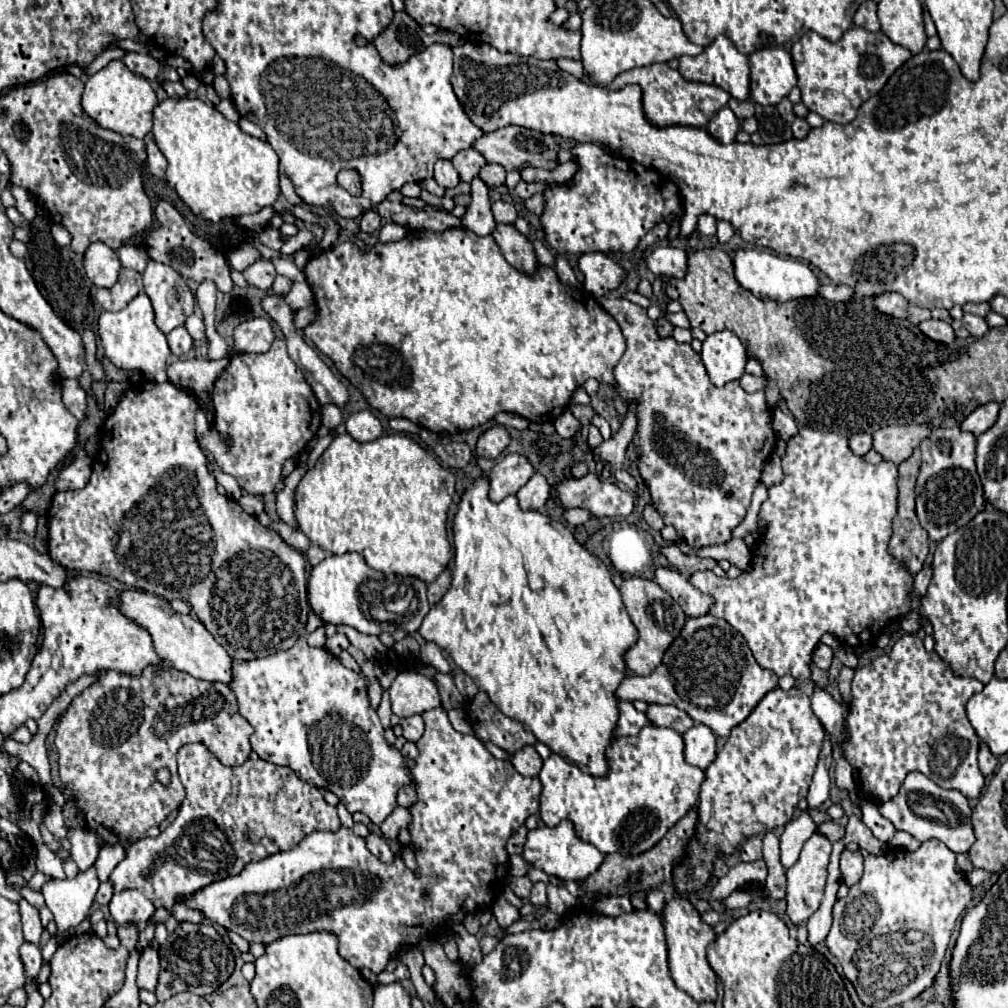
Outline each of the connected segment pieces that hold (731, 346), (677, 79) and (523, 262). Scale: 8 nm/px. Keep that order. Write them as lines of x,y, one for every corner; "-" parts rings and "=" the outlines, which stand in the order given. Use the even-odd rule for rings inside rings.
730,330
708,334
702,342
700,358
714,386
738,380
744,374
744,364
748,360
746,348
=
650,64
642,68
632,68
628,72
622,72
616,76
612,84
608,84
610,90
620,90
626,84
640,84
644,90
644,112
648,120
656,126
672,126
672,124
684,124
684,126
696,126
706,128
710,118
728,104
730,94
718,86
702,84
702,82
690,82
686,80
678,70
672,70
666,64
=
498,224
494,230
494,240
500,246
504,258
520,272
532,276
532,272
536,272
536,264
538,258
534,254
532,242
520,234
512,224

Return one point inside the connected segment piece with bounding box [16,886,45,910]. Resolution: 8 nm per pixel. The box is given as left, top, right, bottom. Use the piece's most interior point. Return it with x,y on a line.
36,899

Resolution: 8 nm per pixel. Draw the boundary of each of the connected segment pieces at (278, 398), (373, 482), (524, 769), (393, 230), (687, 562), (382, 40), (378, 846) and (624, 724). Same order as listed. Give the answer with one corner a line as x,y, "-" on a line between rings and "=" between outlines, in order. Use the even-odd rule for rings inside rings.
274,340
266,354
236,354
215,382
212,404
216,412
212,436
218,440
218,450
212,450
214,458
226,474
238,480
242,490
256,496
274,492
282,478
284,462
298,456
320,428
320,404
302,370
288,358
286,342
282,340
=
340,434
340,436
336,436
332,440
332,444
320,456
318,464
314,466
314,470
308,470
304,474
304,478
300,480
300,484
296,488
296,520
298,520
300,530
308,536
308,540
312,544
320,546
326,552
332,552
332,554
358,552
360,556
364,556
366,564
370,568
374,568
374,570
400,574
400,576
416,576
420,580
424,580
426,584
430,584
432,580
436,580
436,576
452,560
452,548
450,548
450,542
448,542
448,536
446,536
446,520
448,520
448,508
453,502
455,484
456,478
452,472
444,470
432,454
428,454
420,444
416,444
412,438
408,438
404,434
388,434
388,436
382,436
382,438
378,438
374,442
366,442
366,444
358,444
350,434
=
524,746
522,750
512,754
512,766
522,776
538,776
538,772
542,768
542,758
534,746
=
388,222
386,226
380,228
380,242
390,242
390,240
402,240
406,236
406,228
394,222
=
676,544
672,546
662,546
660,552
668,558
668,562
682,574
694,574
698,570
712,570
716,560
712,558
698,558
698,556
686,556
684,552
680,552
680,548
=
396,12
388,28
380,32
380,36
376,36
374,46
384,58
384,62
400,64
436,40
446,44
456,44
456,38
452,40
448,32
440,30
434,36
428,36
414,18
410,18
406,12
=
370,832
370,836
366,838
366,846
368,846
368,850
370,850
378,860
382,860
384,864
392,864
392,860
396,858
394,852
390,850
388,842
386,842
382,836
376,836
376,834
=
620,702
620,718
616,726
616,736
636,736
644,726
652,724
644,712
638,712
632,702

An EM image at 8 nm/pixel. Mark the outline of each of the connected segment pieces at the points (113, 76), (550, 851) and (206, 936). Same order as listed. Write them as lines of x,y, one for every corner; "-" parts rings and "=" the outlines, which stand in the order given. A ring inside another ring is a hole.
112,60
106,68
90,76
84,84
82,110
96,120
102,128
134,138
144,138
152,130
152,110
158,104
156,92
144,76
138,76
126,68
122,60
=
562,820
554,828
544,826
544,828
528,830
524,850
522,850
522,858
530,864
530,868
538,868
538,870
546,872
548,876
556,876
562,880
580,880
580,878
586,878
598,870
598,866
604,860
604,854
598,848
594,848
592,844
582,842
576,836
570,820
=
180,922
176,932
168,936
168,942
160,946
160,978
156,986
156,998
160,1002
168,1000
178,992
192,992
198,996
208,996
220,988
222,982
234,970
234,956
210,922
192,924
-
166,958
166,960
164,960

